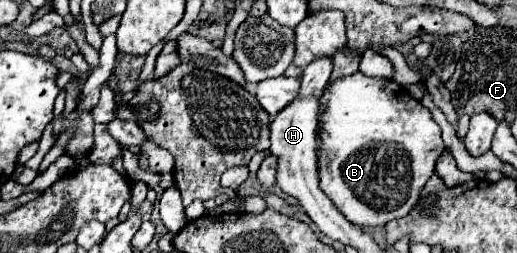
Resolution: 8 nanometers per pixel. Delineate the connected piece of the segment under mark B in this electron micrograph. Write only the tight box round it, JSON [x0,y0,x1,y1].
[320,73,444,227]

